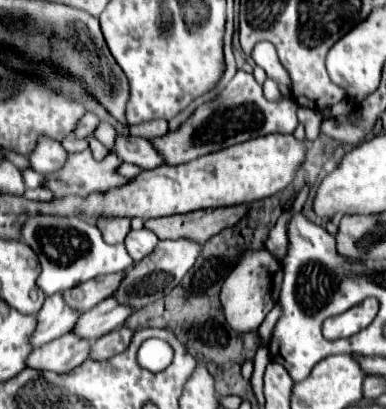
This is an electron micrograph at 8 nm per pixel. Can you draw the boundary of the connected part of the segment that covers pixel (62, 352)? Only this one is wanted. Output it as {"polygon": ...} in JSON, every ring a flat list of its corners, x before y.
{"polygon":[[64,334,62,338,32,350,26,358,26,368,70,372,88,358,90,344,92,342,74,338,74,334]]}

